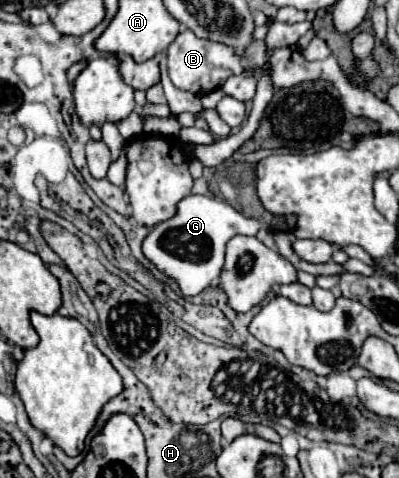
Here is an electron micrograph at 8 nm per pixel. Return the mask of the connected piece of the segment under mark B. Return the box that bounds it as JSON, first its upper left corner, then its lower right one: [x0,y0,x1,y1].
[167,29,267,97]

